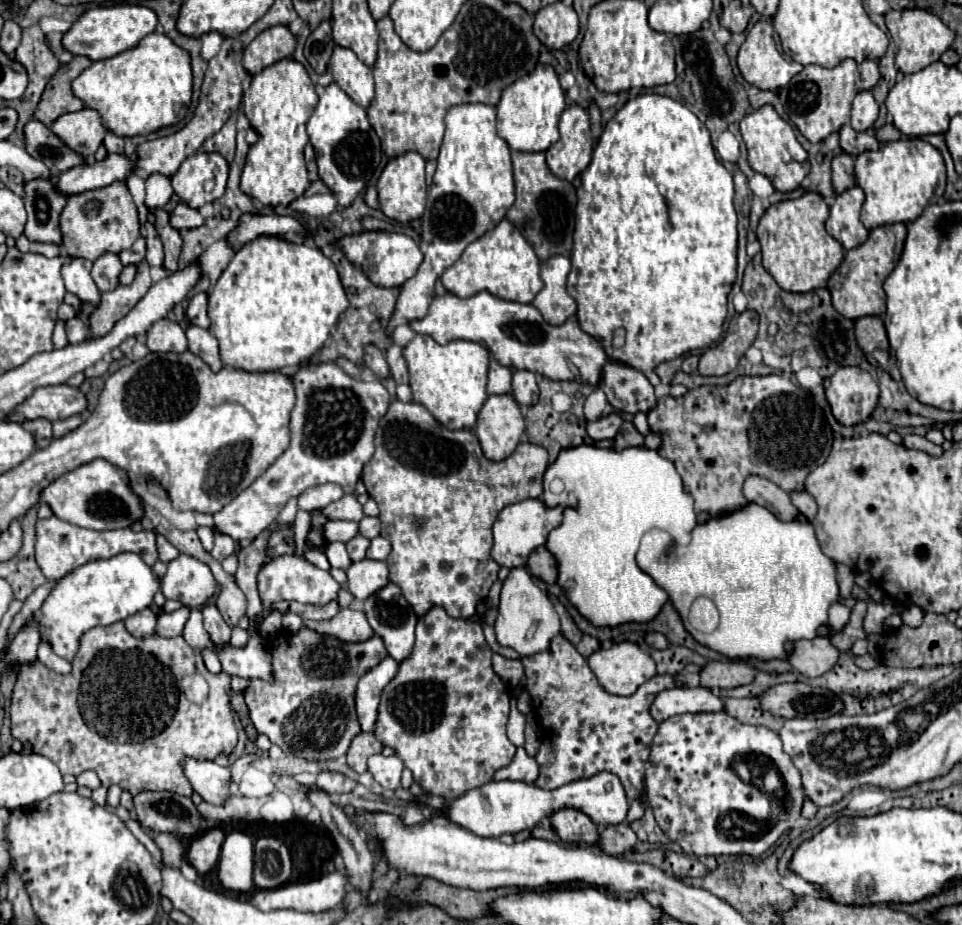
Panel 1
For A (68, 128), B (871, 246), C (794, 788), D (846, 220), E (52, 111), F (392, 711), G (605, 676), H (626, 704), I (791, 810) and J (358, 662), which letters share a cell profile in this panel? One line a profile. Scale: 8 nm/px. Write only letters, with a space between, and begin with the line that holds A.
A
B
C I
D
E
F
G
H
J

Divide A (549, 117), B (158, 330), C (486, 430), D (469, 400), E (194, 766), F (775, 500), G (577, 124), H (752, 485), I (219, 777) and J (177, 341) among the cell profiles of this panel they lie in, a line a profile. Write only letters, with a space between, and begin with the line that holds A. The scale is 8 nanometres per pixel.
A
B J
C
D
E I
F H
G

